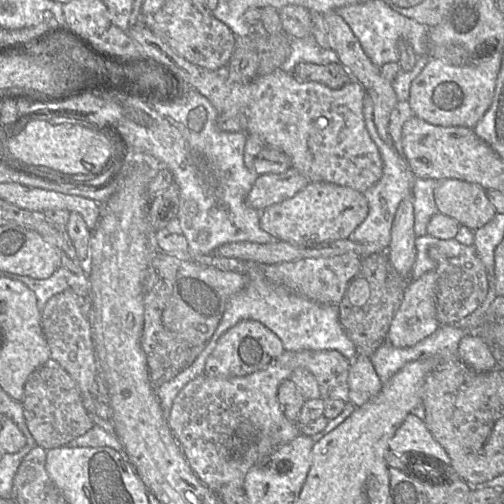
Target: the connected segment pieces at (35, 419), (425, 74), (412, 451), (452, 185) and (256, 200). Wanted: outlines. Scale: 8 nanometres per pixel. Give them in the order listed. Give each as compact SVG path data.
M51 358L27 378L21 405L25 423L36 445L46 451L67 445L94 426L83 406L82 394L76 382Z
M493 52L477 57L469 65L454 66L429 58L410 86L408 103L414 115L438 126L474 128L492 103L502 59L503 52Z
M408 414L402 424L398 427L394 435L388 443L389 450L396 454L407 454L407 456L415 455L416 461L425 463L420 458L428 458L430 463L438 464L445 470L450 465L450 458L444 448L434 439L423 420L419 417Z
M441 179L437 180L434 197L440 213L475 231L490 222L496 214L486 192L474 183Z
M293 167L281 174L260 175L246 198L246 205L263 211L294 197L308 184L309 180Z

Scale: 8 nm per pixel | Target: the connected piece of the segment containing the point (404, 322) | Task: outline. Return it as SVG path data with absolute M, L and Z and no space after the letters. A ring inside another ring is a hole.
M435 270L426 272L418 279L408 281L400 306L387 332L386 342L398 348L411 347L439 328L435 301L436 281Z

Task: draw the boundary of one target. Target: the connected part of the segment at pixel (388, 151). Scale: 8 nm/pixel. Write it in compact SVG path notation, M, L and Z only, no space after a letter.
M368 94L363 99L363 116L366 129L379 149L383 161L383 173L379 181L364 192L368 201L368 214L363 222L354 230L348 239L361 243L366 247L366 255L386 252L391 240L393 219L401 201L407 196L413 196L415 176L409 168L406 159L398 154L393 146L388 145L378 135L373 118L373 101Z

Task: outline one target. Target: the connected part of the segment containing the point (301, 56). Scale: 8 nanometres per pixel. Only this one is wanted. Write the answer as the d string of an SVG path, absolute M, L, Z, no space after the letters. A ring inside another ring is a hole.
M313 36L291 38L290 54L281 69L293 73L295 67L303 62L328 64L336 61L336 53L331 49L322 48Z

